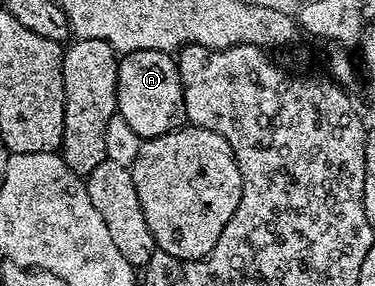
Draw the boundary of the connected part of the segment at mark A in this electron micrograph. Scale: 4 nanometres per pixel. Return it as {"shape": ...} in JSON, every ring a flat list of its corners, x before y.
{"shape":[[140,49,118,60,117,113,143,139,174,133,186,124,181,76,173,53]]}

